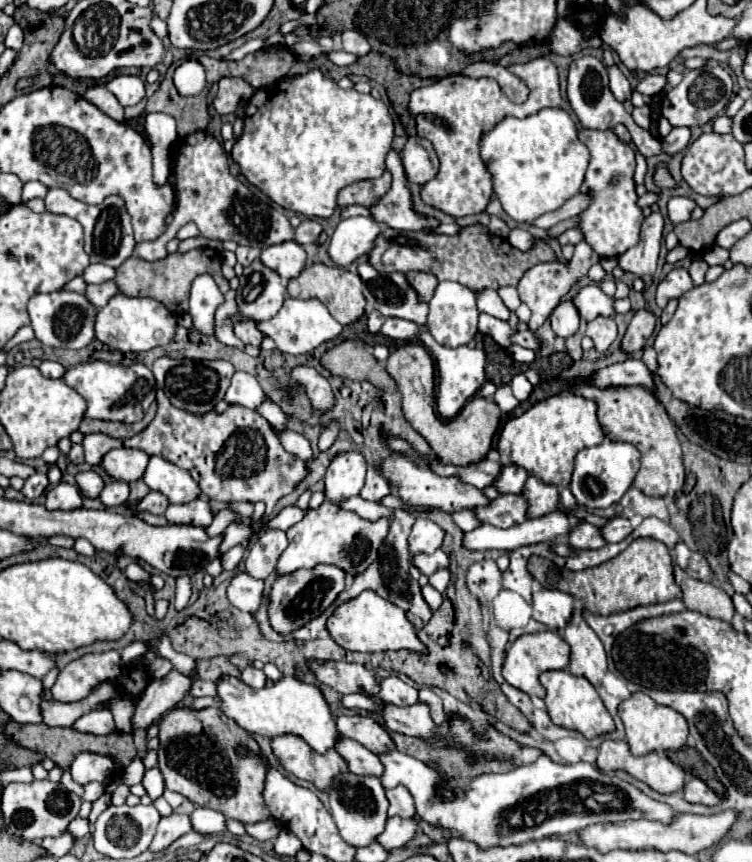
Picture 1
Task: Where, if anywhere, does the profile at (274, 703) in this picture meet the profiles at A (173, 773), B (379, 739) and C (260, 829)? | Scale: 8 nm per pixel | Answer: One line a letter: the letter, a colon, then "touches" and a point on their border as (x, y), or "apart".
A: touches (233, 720)
B: touches (336, 727)
C: apart

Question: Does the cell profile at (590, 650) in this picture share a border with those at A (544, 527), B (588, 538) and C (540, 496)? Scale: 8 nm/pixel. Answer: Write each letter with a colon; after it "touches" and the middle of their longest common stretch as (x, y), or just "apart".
A: apart
B: apart
C: apart

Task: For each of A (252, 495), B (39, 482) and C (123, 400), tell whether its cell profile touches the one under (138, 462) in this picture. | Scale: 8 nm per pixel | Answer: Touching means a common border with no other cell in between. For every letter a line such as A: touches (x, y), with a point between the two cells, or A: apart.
A: touches (124, 447)
B: apart
C: apart

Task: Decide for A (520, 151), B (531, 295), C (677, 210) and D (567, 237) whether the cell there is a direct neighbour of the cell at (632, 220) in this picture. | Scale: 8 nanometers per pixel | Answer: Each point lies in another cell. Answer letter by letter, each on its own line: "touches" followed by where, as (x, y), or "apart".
A: touches (589, 159)
B: touches (592, 248)
C: apart
D: touches (580, 233)

